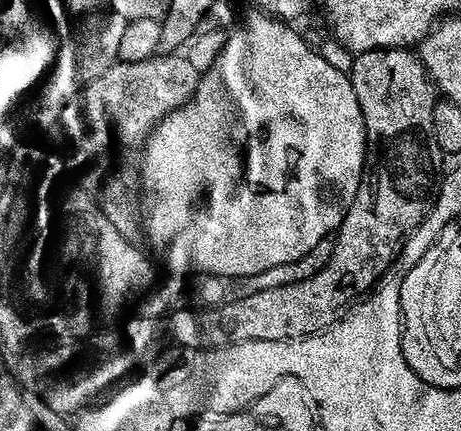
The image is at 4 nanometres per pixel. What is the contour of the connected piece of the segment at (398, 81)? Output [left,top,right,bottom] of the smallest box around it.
[165,48,440,350]

